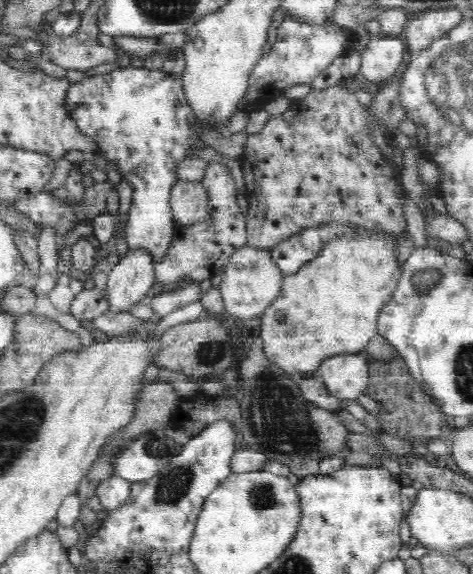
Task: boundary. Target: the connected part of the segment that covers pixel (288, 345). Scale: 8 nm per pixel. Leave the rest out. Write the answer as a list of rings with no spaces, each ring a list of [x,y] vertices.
[[[382,234],[369,236],[341,236],[333,238],[321,248],[321,253],[296,274],[285,275],[277,298],[262,312],[259,335],[267,358],[291,376],[315,376],[319,366],[327,358],[355,354],[364,350],[372,338],[378,335],[377,320],[383,306],[391,300],[402,267],[397,262],[397,252],[392,240]]]

